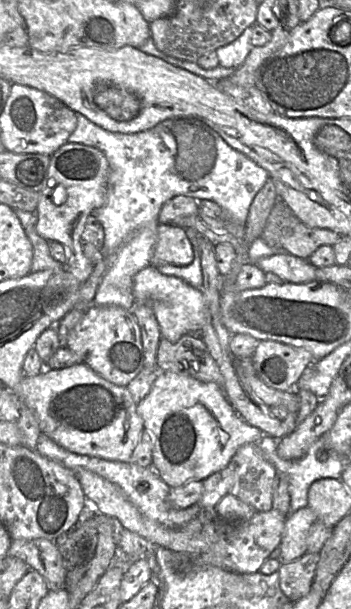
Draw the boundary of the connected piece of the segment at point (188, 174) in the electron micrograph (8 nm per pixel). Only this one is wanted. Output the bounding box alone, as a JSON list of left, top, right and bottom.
[68,114,269,310]

